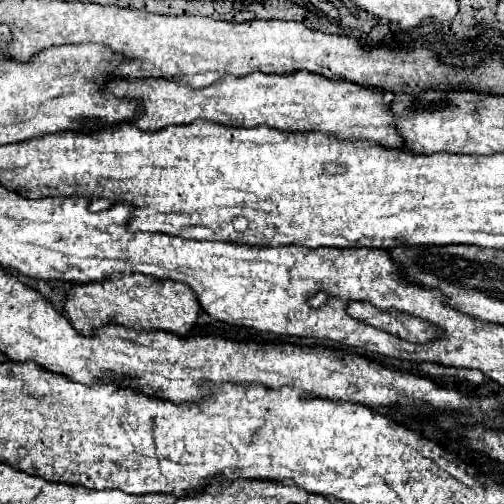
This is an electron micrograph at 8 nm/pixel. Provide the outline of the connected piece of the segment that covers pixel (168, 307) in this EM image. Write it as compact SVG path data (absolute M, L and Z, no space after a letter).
M117 274L103 282L81 284L65 300L69 322L85 336L107 322L117 322L127 328L161 328L177 336L187 336L197 320L199 308L195 292L189 286L173 280L155 280L145 274Z

